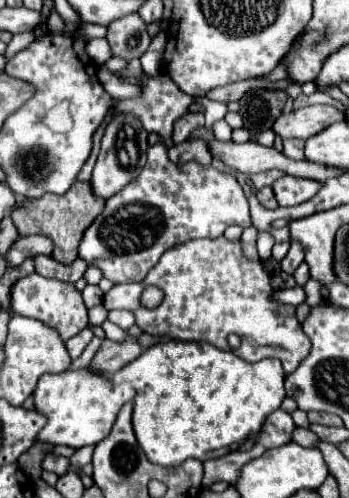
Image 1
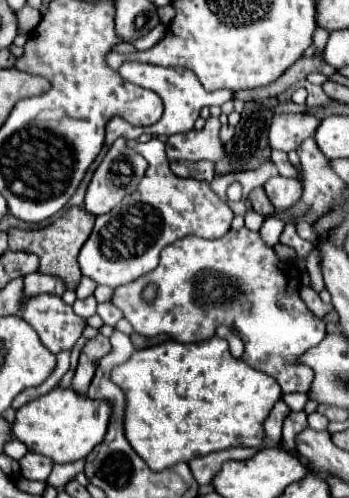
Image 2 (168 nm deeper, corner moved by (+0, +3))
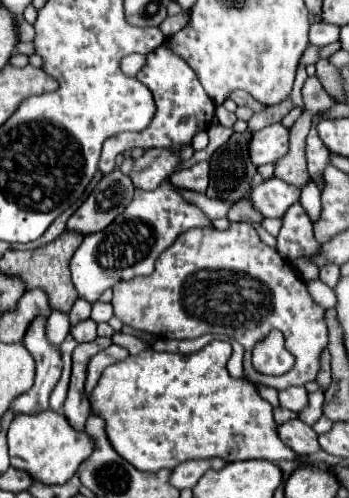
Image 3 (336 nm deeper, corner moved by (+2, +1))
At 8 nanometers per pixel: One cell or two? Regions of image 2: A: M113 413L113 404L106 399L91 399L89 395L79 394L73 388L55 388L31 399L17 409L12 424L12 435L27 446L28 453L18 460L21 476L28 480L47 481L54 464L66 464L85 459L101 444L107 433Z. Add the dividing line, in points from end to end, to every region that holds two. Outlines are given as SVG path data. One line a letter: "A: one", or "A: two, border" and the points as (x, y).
A: two, border (28, 451), (35, 451), (45, 455), (54, 463)

